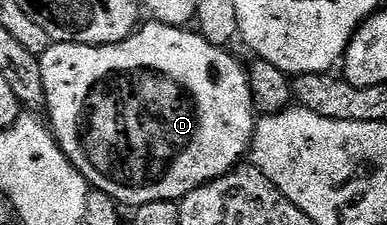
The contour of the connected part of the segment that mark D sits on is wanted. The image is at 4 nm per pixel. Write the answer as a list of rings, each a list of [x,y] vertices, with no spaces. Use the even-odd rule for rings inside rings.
[[[145,21],[131,34],[125,42],[113,46],[83,46],[58,42],[52,45],[44,54],[39,55],[42,68],[42,88],[44,89],[44,105],[46,107],[47,125],[50,133],[60,145],[60,152],[68,159],[68,165],[74,167],[83,176],[85,183],[93,190],[106,192],[118,204],[135,208],[153,202],[166,200],[176,202],[185,198],[192,190],[205,186],[222,175],[228,174],[245,161],[246,155],[252,149],[252,137],[256,131],[258,115],[256,105],[252,102],[252,93],[248,83],[248,72],[245,63],[239,62],[234,55],[228,54],[225,47],[210,44],[199,32],[182,26],[167,26],[161,22]]]

